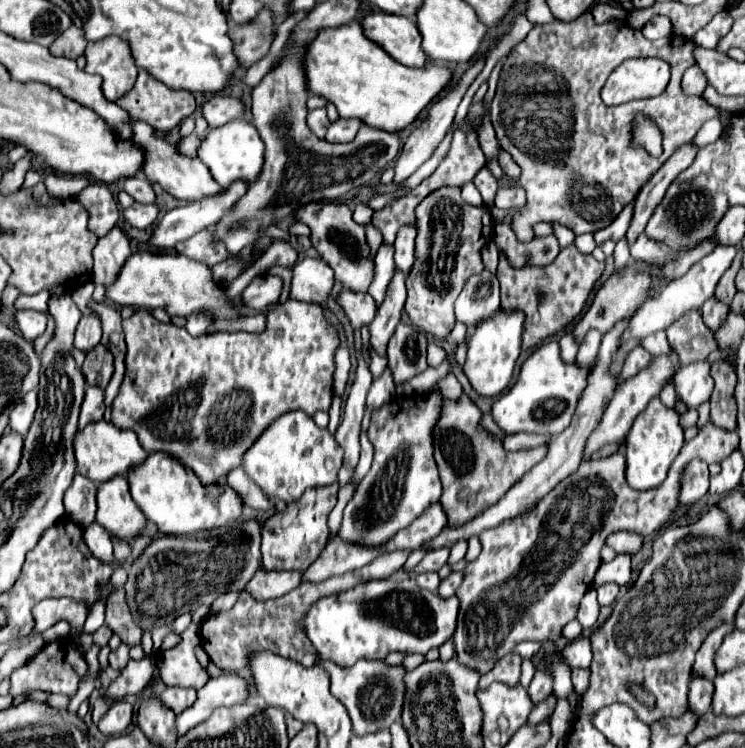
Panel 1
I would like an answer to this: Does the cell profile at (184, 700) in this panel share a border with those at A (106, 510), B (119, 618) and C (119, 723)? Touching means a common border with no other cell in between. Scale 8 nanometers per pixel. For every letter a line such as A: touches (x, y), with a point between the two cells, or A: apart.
A: apart
B: apart
C: apart

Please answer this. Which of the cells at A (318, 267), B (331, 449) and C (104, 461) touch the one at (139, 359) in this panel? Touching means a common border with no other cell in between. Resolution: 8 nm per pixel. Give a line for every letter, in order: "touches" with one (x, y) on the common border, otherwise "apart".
A: touches (304, 301)
B: touches (270, 424)
C: touches (134, 433)

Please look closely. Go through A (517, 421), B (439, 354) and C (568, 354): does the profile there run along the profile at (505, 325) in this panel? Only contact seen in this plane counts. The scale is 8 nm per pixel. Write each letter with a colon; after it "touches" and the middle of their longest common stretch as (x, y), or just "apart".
A: touches (501, 393)
B: apart
C: apart

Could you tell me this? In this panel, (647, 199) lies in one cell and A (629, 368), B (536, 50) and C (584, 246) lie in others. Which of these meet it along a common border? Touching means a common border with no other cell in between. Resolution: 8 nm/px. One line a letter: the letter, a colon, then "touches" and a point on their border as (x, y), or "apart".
A: apart
B: touches (659, 167)
C: apart

